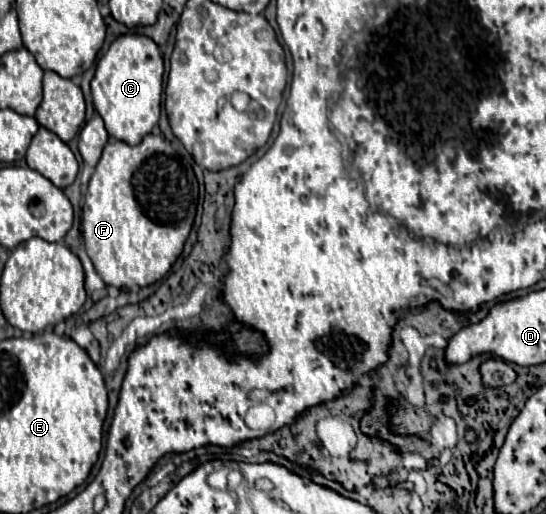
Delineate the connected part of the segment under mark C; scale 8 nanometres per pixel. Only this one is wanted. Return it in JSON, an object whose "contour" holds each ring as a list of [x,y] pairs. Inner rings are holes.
{"contour":[[[125,33],[109,45],[109,51],[97,63],[95,77],[91,81],[93,103],[97,113],[103,117],[109,135],[129,145],[137,145],[141,137],[151,133],[161,113],[163,73],[163,57],[151,37],[139,33]]]}

